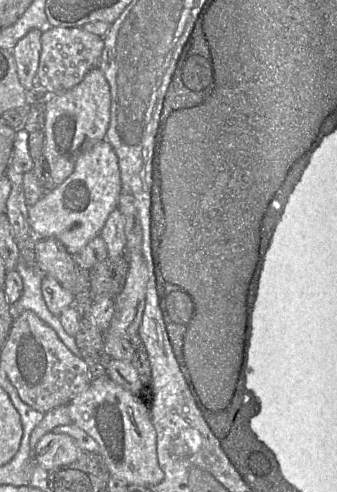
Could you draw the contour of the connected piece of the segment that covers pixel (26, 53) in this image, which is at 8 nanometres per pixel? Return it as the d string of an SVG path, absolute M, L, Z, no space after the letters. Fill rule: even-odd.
M39 29L30 30L14 47L12 53L15 59L20 83L31 98L38 92L37 72L41 55L41 35Z

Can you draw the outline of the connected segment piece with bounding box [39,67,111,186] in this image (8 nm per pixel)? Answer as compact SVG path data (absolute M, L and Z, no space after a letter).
M97 67L92 69L85 78L75 87L69 89L64 92L60 92L57 94L47 95L43 94L43 96L39 99L45 99L45 157L49 164L49 169L51 173L51 177L55 186L62 184L74 171L75 164L77 159L90 148L92 148L96 143L105 140L106 134L109 128L109 123L111 119L111 93L110 93L110 85L105 78L102 70Z

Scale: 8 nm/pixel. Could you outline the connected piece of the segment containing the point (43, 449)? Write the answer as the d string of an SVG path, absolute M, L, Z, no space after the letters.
M51 431L36 446L36 462L50 471L74 462L82 451L71 436Z

